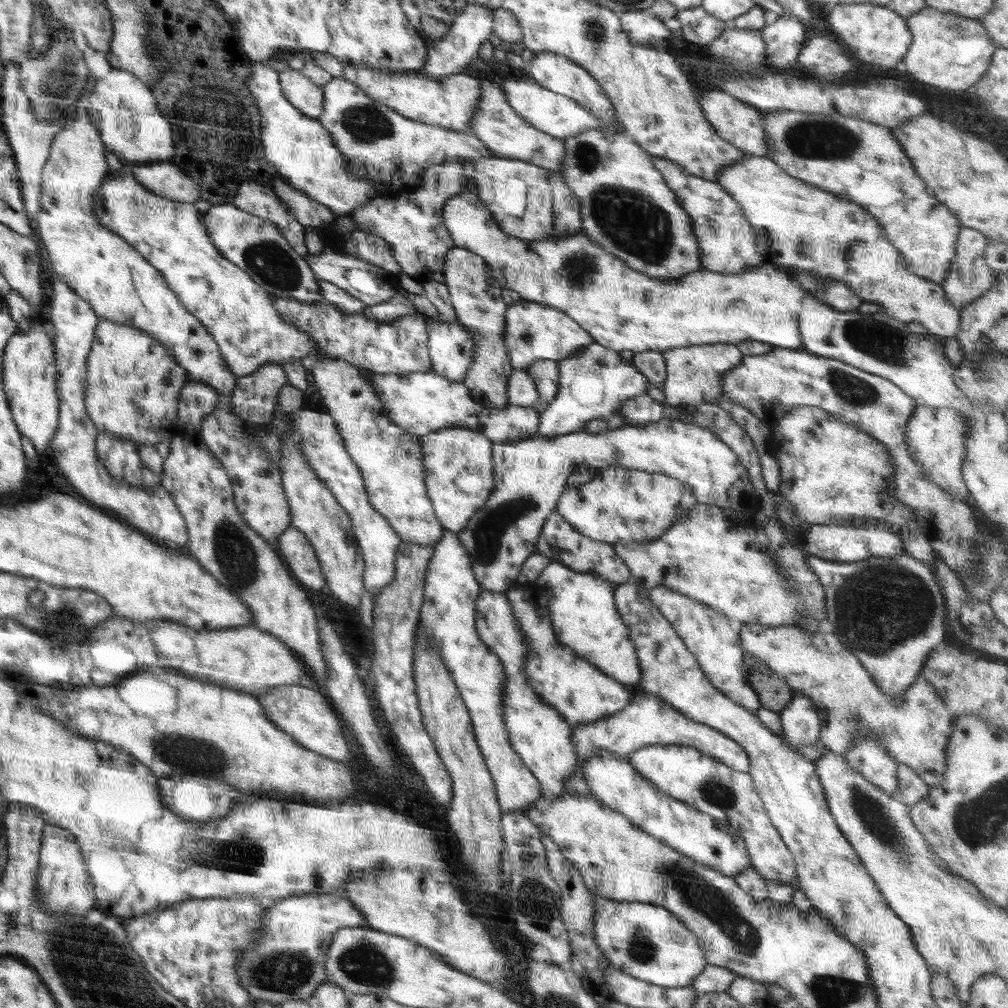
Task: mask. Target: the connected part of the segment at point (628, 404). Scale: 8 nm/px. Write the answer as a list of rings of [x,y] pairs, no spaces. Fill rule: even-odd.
[[[648,394],[624,401],[617,414],[622,414],[626,425],[636,426],[658,422],[664,418],[664,402],[652,398]]]

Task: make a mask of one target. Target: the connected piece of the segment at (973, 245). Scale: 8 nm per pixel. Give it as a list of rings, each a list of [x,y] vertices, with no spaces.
[[[962,226],[958,234],[956,256],[950,262],[948,276],[940,283],[940,287],[946,293],[946,300],[954,307],[961,309],[974,302],[996,283],[994,271],[984,261],[984,250],[989,246],[988,238],[982,232]]]

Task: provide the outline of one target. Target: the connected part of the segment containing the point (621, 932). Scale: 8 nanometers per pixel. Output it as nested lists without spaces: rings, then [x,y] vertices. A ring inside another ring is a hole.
[[[596,896],[595,942],[615,970],[665,988],[686,987],[707,965],[698,938],[672,912],[641,902],[610,900]]]

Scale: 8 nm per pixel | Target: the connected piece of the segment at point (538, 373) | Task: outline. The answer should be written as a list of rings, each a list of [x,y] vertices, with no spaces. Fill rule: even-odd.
[[[536,360],[527,369],[538,389],[536,410],[541,413],[558,394],[558,361]]]

